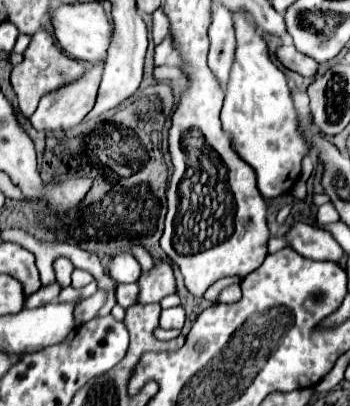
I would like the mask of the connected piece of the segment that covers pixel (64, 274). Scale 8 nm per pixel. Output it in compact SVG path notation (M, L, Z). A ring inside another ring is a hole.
M66 257L56 259L54 271L56 271L56 281L60 283L60 287L70 285L70 275L72 275L72 271L74 271L74 265L72 265L70 259L66 259Z

